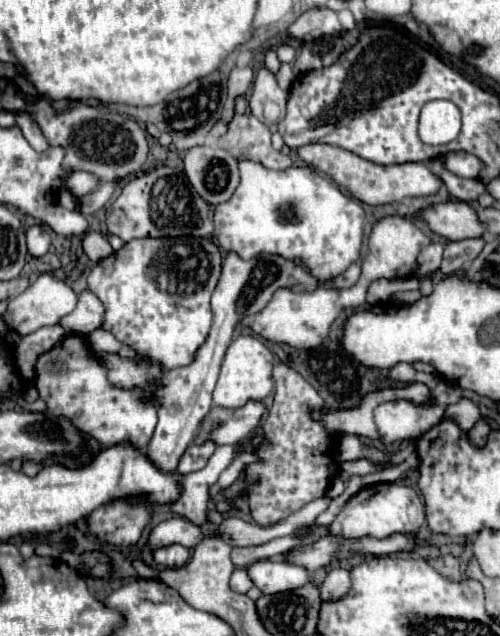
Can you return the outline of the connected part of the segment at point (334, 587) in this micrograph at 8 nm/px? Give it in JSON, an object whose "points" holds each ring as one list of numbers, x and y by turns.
{"points":[[333,568,325,582,321,584,321,600,323,602,337,602,341,598,345,598,345,594,349,594,349,586,351,586,351,578,349,572,343,568]]}

